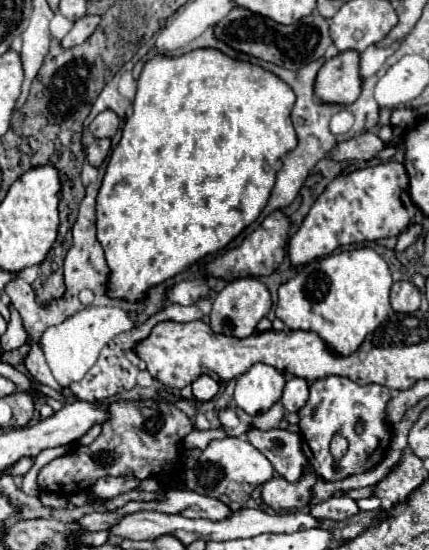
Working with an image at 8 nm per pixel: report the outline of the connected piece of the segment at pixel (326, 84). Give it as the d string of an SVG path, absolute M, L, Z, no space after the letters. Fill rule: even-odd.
M347 50L327 60L317 72L315 96L323 104L341 104L349 106L357 100L361 92L359 78L359 54Z

